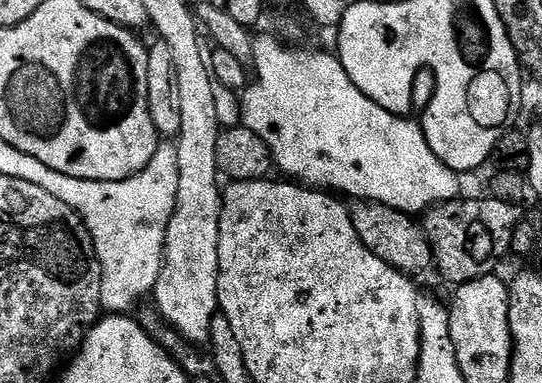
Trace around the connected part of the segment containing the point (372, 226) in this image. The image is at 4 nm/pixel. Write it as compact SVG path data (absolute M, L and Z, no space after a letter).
M353 201L348 204L351 225L355 233L359 233L359 241L375 257L387 261L387 265L394 267L396 271L410 277L417 277L420 271L425 271L428 267L434 266L433 250L429 244L428 237L425 236L424 226L417 223L412 214L400 211L394 207L388 207L382 203L370 203L368 201Z

